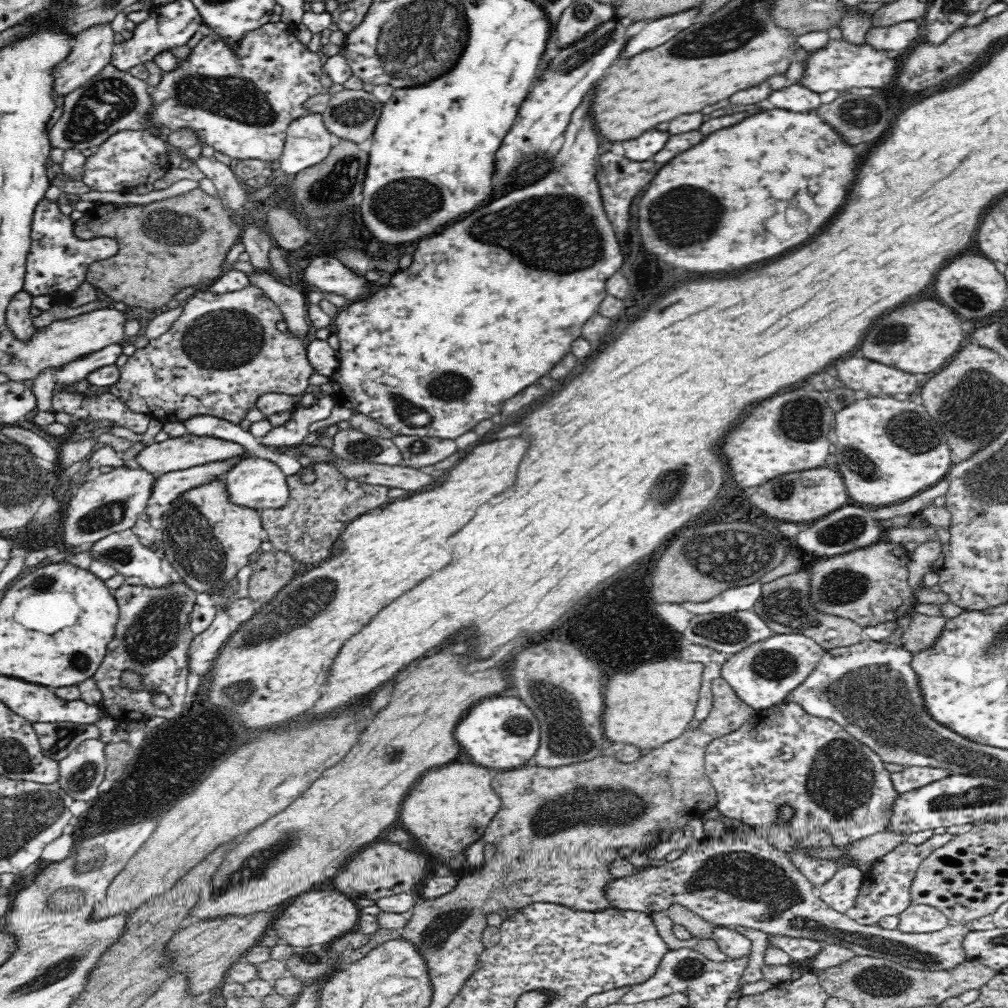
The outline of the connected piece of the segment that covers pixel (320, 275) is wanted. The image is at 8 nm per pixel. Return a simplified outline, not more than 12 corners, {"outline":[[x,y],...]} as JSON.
{"outline":[[330,253],[310,260],[300,282],[316,290],[365,300],[375,282]]}

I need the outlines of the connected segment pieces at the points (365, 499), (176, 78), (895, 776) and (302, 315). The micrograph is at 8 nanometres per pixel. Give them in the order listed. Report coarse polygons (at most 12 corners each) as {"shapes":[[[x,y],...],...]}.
{"shapes":[[[334,463],[287,476],[260,519],[273,548],[316,566],[350,522],[391,500]],[[267,22],[214,32],[150,92],[148,129],[278,160],[320,55]],[[913,766],[890,774],[899,794],[950,776],[950,770]],[[268,273],[248,275],[283,314],[285,328],[309,339],[305,294],[300,285]]]}

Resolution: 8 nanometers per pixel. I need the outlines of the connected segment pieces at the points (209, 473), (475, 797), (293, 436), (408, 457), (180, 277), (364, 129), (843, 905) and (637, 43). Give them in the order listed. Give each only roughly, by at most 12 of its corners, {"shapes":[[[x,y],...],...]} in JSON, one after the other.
{"shapes":[[[244,456],[158,475],[151,500],[166,509],[184,492],[224,477]],[[430,770],[400,820],[446,863],[500,810],[494,770]],[[336,403],[297,408],[288,422],[261,437],[274,450],[301,446],[310,424],[330,417]],[[394,435],[402,465],[430,467],[458,451],[454,440]],[[199,187],[95,204],[82,240],[116,238],[86,281],[150,310],[227,270],[242,226]],[[370,92],[331,95],[321,117],[334,136],[362,144],[382,105]],[[838,865],[816,894],[845,914],[855,904],[863,873]],[[698,8],[654,19],[630,37],[622,56],[632,58],[668,42],[694,22]]]}

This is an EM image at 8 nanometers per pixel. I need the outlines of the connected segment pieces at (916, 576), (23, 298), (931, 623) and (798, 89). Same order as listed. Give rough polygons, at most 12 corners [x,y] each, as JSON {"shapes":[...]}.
{"shapes":[[[939,540],[918,544],[909,554],[911,592],[931,571],[943,547]],[[32,296],[12,297],[5,324],[16,338],[30,340],[37,329],[30,315]],[[911,606],[898,642],[911,653],[932,648],[949,619]],[[794,84],[770,94],[776,108],[814,112],[820,94]]]}

